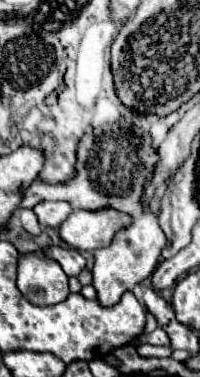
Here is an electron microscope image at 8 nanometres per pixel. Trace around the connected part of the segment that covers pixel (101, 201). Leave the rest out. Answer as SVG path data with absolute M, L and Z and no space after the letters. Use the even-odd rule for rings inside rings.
M144 122L144 126L114 126L114 128L106 128L106 132L86 132L86 136L82 136L82 140L78 142L74 180L66 180L62 184L46 184L42 180L36 180L26 190L24 200L20 204L22 208L34 208L42 200L66 200L78 210L96 212L102 208L118 208L118 212L126 212L132 218L132 222L126 228L120 228L114 234L114 240L110 242L110 246L98 248L94 252L96 260L94 260L94 268L92 268L92 274L94 274L92 284L98 292L98 302L102 306L114 306L126 290L132 290L138 282L148 278L160 260L162 248L166 246L166 236L158 224L158 214L154 214L148 208L148 204L144 202L144 188L150 182L150 176L154 174L156 164L158 164L158 154L156 154L150 134L146 132L146 122Z

